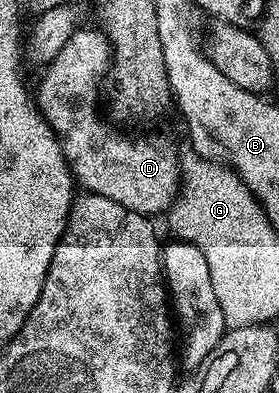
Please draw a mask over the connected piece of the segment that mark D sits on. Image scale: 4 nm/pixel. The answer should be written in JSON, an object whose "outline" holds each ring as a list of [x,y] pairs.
{"outline":[[[78,27],[77,31],[67,38],[63,50],[55,54],[51,63],[44,65],[41,81],[35,84],[35,103],[38,112],[49,123],[49,129],[55,133],[65,155],[65,161],[69,163],[69,170],[78,185],[81,184],[86,193],[111,198],[113,202],[119,202],[129,210],[135,210],[139,214],[150,218],[168,213],[173,203],[177,201],[181,191],[181,164],[177,160],[177,152],[165,140],[147,140],[137,136],[124,136],[116,132],[116,127],[107,125],[101,121],[97,113],[97,87],[101,79],[106,79],[111,67],[110,42],[104,32],[96,27]]]}

